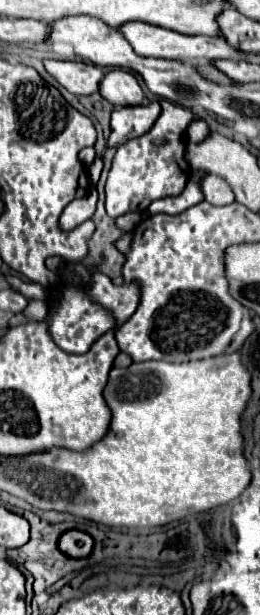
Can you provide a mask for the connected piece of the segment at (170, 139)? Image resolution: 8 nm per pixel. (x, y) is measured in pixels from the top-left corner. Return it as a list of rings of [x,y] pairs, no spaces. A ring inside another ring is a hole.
[[[161,101],[161,107],[163,111],[159,115],[159,121],[151,127],[151,131],[117,147],[105,185],[105,209],[109,217],[119,217],[127,211],[145,211],[155,199],[179,195],[185,189],[189,167],[183,159],[183,135],[195,115],[169,101]]]

